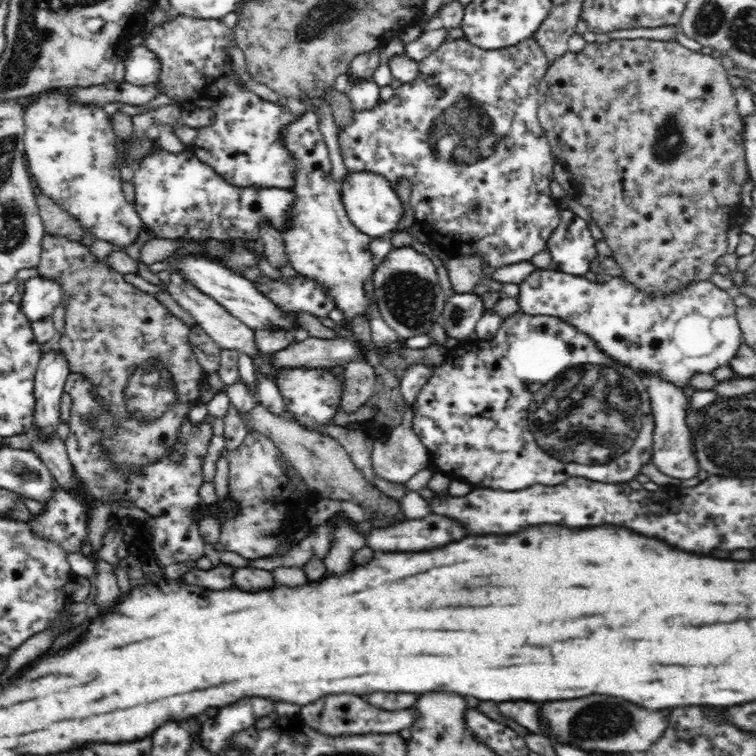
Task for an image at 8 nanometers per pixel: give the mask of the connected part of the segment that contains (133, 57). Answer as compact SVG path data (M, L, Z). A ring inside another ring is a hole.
M146 45L134 47L125 60L124 80L130 84L144 86L157 82L161 73L158 55L146 48Z

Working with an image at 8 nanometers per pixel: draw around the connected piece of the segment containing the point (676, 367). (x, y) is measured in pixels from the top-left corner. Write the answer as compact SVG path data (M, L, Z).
M537 269L518 284L518 307L532 316L555 316L574 325L589 336L596 346L606 352L615 363L631 370L657 374L674 386L686 388L694 374L710 374L714 369L728 366L743 343L737 319L733 293L722 290L712 281L693 281L670 293L670 296L649 296L624 277L612 277L608 282L592 282L584 275L574 276L554 269Z

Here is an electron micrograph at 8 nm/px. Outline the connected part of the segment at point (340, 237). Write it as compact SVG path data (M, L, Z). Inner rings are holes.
M310 109L298 116L282 130L284 145L298 161L295 177L295 202L290 207L289 228L281 236L289 264L297 274L315 280L341 310L347 320L356 316L369 318L370 299L366 293L366 280L376 270L374 255L370 251L373 238L363 234L350 220L341 201L341 184L332 178L331 162L324 137L318 131L318 117Z

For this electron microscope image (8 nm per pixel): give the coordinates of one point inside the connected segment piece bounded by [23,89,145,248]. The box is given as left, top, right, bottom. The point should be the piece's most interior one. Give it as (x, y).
(70, 148)

